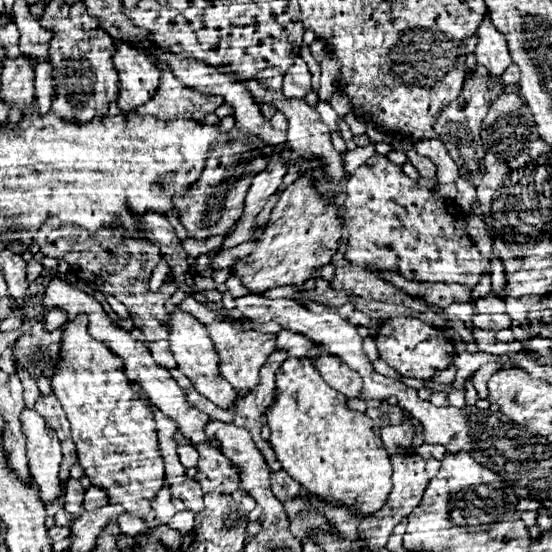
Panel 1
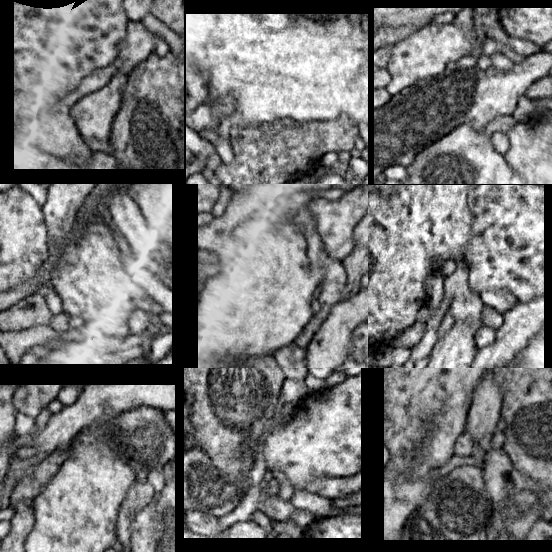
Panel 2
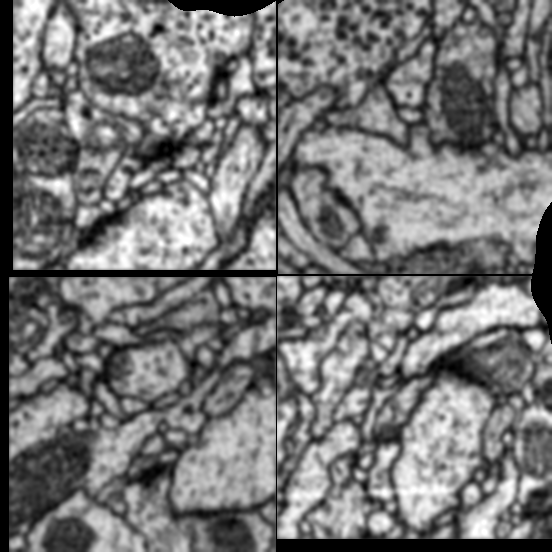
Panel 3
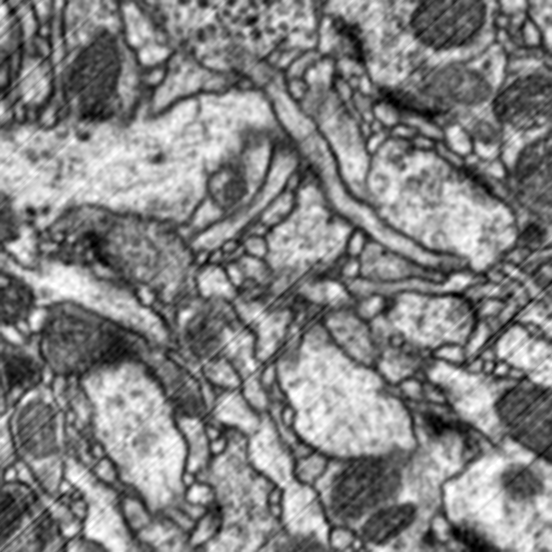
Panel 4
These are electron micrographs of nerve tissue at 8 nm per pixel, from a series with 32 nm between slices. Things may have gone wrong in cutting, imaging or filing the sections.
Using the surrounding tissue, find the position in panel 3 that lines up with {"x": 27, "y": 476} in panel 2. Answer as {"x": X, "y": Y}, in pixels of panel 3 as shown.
{"x": 389, "y": 406}

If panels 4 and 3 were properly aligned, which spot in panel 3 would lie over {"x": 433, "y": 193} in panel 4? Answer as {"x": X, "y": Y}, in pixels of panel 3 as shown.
{"x": 146, "y": 238}

